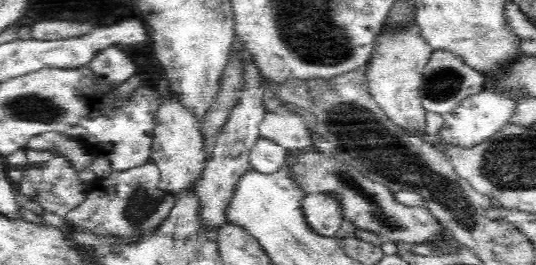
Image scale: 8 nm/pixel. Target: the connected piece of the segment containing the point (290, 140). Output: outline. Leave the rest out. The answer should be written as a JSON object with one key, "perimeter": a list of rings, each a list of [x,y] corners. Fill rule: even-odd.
{"perimeter":[[[299,113],[282,116],[264,114],[259,135],[261,139],[276,143],[286,151],[298,151],[313,144],[306,121]]]}

